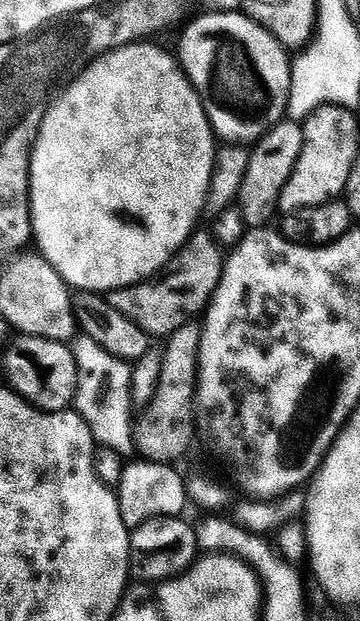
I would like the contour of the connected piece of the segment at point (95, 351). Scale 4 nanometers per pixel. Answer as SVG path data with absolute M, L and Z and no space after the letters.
M80 336L71 347L77 364L77 386L74 409L86 420L93 439L101 447L116 454L132 454L134 450L134 410L132 414L133 367L115 358L94 340Z

